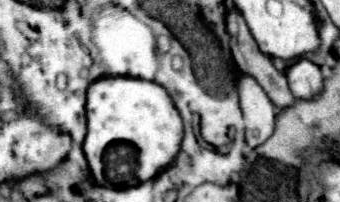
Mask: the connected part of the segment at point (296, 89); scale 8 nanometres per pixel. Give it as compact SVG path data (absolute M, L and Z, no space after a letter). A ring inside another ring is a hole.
M302 58L290 68L286 68L286 78L288 78L290 92L294 94L294 98L310 100L322 92L324 78L320 74L320 68L312 64L308 58Z

